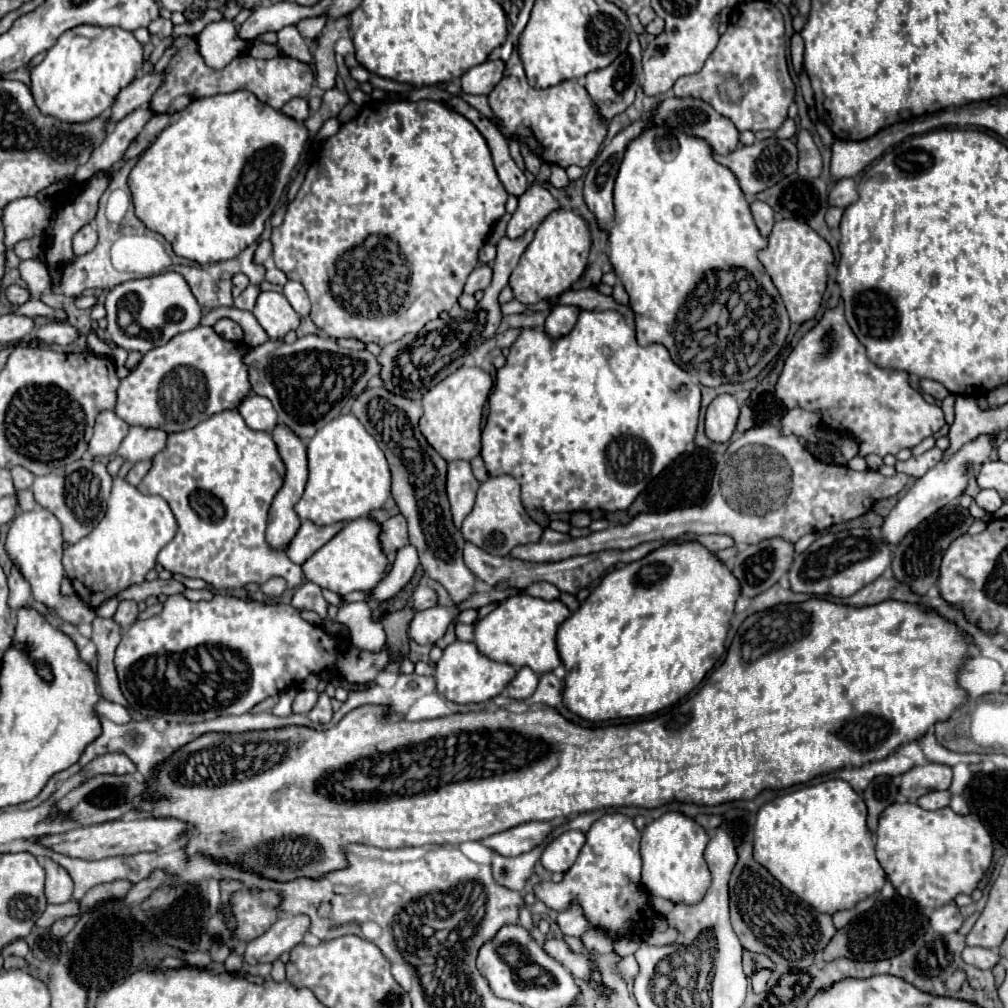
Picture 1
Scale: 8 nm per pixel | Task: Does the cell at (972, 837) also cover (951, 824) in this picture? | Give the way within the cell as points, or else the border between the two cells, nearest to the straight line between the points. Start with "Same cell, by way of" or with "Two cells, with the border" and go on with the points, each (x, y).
Same cell, by way of (969, 833)

